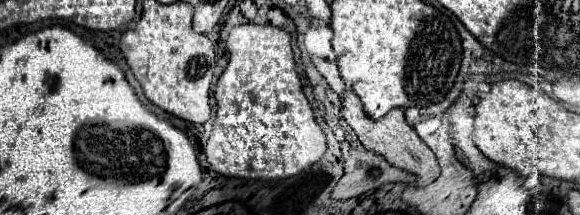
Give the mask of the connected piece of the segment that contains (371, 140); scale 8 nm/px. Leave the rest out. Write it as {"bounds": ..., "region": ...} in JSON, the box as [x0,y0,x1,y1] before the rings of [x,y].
{"bounds":[342,91,440,187],"region":[[[346,91],[346,97],[342,99],[342,117],[346,119],[346,123],[354,129],[354,133],[358,135],[360,143],[372,151],[372,153],[378,153],[382,155],[390,165],[398,167],[398,169],[404,169],[404,171],[410,171],[416,175],[416,187],[424,187],[428,183],[432,183],[440,169],[438,169],[438,161],[434,157],[434,153],[428,149],[428,145],[418,137],[418,133],[414,131],[412,125],[406,123],[404,119],[404,111],[402,109],[392,109],[388,111],[388,115],[384,115],[382,119],[372,119],[364,113],[362,109],[362,101],[358,95],[354,95],[352,91]]]}

